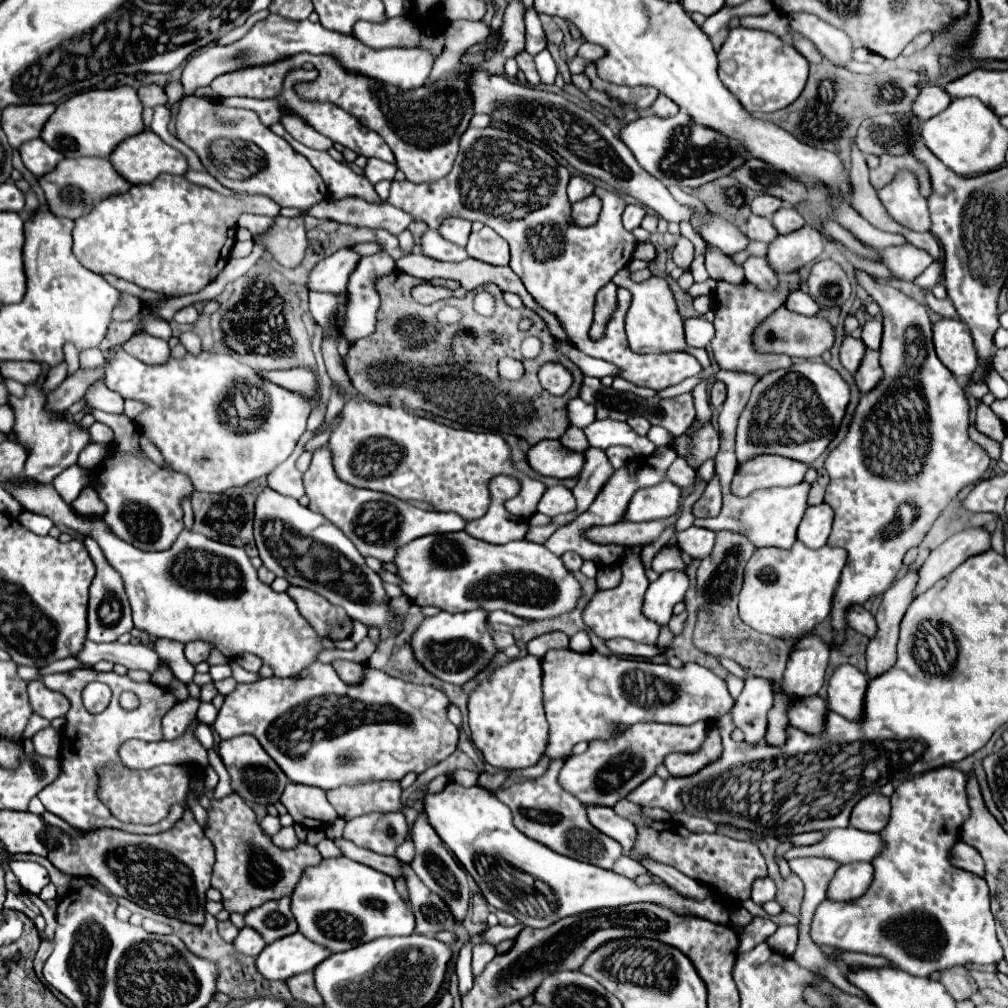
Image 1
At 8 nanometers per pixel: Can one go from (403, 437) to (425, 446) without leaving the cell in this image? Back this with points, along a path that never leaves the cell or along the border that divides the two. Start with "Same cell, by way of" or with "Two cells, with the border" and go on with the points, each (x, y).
Same cell, by way of (414, 443)

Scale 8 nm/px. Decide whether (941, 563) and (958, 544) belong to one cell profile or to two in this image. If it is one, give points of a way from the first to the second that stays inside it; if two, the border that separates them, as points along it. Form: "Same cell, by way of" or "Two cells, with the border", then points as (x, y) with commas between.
Same cell, by way of (949, 552)

